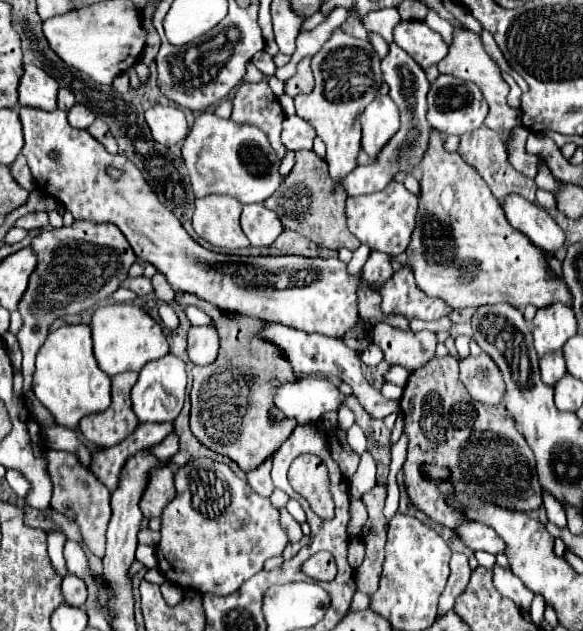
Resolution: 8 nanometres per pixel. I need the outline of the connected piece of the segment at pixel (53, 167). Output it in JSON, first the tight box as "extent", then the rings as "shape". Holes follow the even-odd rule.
{"extent":[18,108,366,338],"shape":[[[20,108],[18,114],[26,142],[22,154],[28,160],[38,188],[62,202],[76,220],[116,224],[128,238],[134,254],[156,266],[174,290],[196,294],[224,312],[236,312],[304,332],[344,338],[344,334],[356,330],[358,288],[366,286],[366,280],[348,274],[348,264],[340,258],[300,258],[296,254],[236,256],[206,250],[162,206],[154,190],[150,190],[150,184],[142,178],[142,172],[126,156],[106,152],[86,130],[74,130],[66,120],[66,112]],[[52,150],[60,154],[58,160],[50,158]],[[108,166],[122,168],[124,176],[112,180],[106,174]]]}

